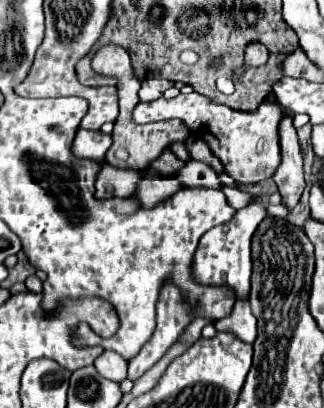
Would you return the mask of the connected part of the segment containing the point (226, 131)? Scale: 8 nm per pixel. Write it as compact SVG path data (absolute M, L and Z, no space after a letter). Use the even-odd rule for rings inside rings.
M273 92L260 103L260 107L252 113L234 111L226 105L216 105L200 93L178 95L174 99L156 99L150 103L138 103L132 111L132 121L136 123L152 123L152 121L168 121L180 119L190 131L198 131L198 137L206 141L212 153L222 161L224 171L236 183L258 183L274 175L280 163L280 145L278 145L278 121L282 116L294 116L294 113L278 105Z

